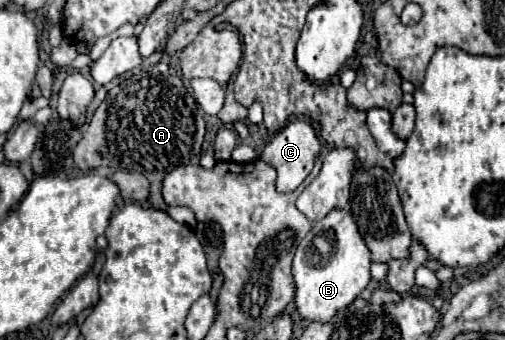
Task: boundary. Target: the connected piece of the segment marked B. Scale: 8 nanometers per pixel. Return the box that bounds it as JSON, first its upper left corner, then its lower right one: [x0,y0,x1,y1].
[293,210,371,322]

